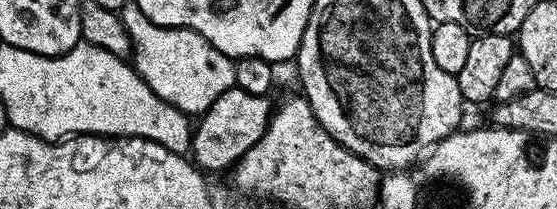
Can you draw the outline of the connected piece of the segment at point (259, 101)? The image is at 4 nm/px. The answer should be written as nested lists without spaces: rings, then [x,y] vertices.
[[[231,87],[213,102],[200,117],[192,133],[191,154],[204,171],[230,169],[241,156],[263,136],[272,120],[273,105],[267,96],[253,95],[239,87]]]

